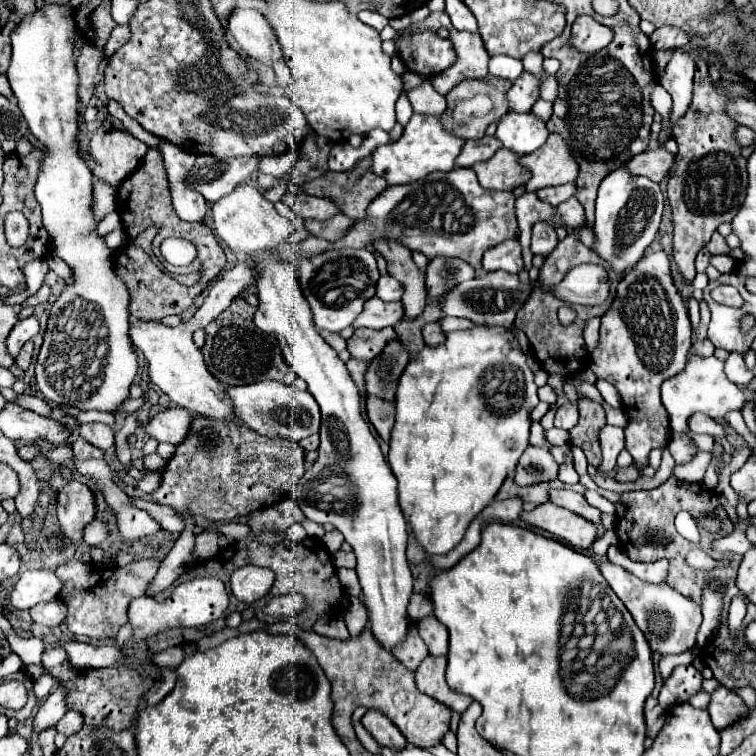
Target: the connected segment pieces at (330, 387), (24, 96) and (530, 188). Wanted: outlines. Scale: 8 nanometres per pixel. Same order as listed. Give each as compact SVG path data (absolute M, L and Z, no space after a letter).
M275 251L253 255L259 277L259 307L253 317L257 327L273 335L281 345L293 371L305 379L309 393L321 407L321 443L315 463L299 479L293 499L307 519L315 523L331 523L345 535L357 557L357 575L363 587L369 627L381 647L391 651L405 641L409 629L409 597L413 593L413 577L405 559L407 523L397 503L397 479L361 415L359 389L353 383L345 363L313 329L309 305L299 289L297 271L291 263L277 261Z
M45 5L35 11L35 15L25 17L11 35L13 41L13 57L7 71L7 79L11 89L19 101L19 109L29 125L29 131L45 145L47 157L43 159L39 179L35 183L35 197L43 209L45 229L53 237L53 251L65 263L69 263L75 271L73 283L67 285L61 297L53 303L51 315L47 321L45 341L39 351L35 363L35 381L39 391L53 405L75 405L83 409L99 409L113 411L117 409L129 395L129 385L137 375L137 357L133 345L129 341L129 297L125 285L117 281L113 273L111 249L103 243L103 237L95 233L95 219L91 211L93 191L91 191L91 169L83 161L77 151L77 69L75 69L75 51L73 51L73 35L77 27L73 17L67 13L67 7Z
M549 135L541 149L521 157L519 163L531 173L531 179L525 185L527 193L565 185L577 177L577 165L573 165L573 157L569 157L569 147L557 135Z

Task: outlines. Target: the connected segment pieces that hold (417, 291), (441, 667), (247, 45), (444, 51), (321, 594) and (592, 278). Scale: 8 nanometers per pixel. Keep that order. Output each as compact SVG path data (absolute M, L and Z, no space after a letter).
M377 241L375 251L379 251L387 261L387 271L391 277L395 277L403 285L403 309L405 309L405 321L413 321L419 317L427 305L427 287L425 287L425 275L419 273L419 269L413 265L411 251L403 245L393 245L393 241Z
M433 655L425 657L415 671L417 689L437 699L439 703L447 705L451 711L463 713L473 699L449 689L449 685L445 683L445 667L447 667L447 657L433 657Z
M237 7L227 21L227 31L233 35L243 57L261 61L265 65L273 65L283 59L281 45L271 25L257 9Z
M405 29L397 33L395 45L405 69L417 75L433 77L453 65L453 43L449 39L441 39L437 31Z
M253 539L239 541L239 543L233 543L225 549L221 549L217 553L217 557L211 557L209 561L205 561L205 565L201 563L201 565L189 567L177 579L177 583L187 581L187 579L195 579L195 577L217 577L229 587L231 573L243 565L259 565L259 567L267 567L275 573L275 583L273 583L273 589L269 591L267 597L275 597L279 593L283 593L283 595L285 593L301 593L307 599L307 609L301 613L301 617L297 621L297 625L303 631L309 631L319 615L331 611L331 607L339 607L345 597L345 591L337 579L333 559L329 557L329 553L325 551L325 545L319 539L311 539L311 541L303 541L303 543L291 543L287 539L277 545L261 545L261 543L255 543Z
M577 265L577 269L573 269L553 293L573 305L599 305L609 293L607 271L601 265Z

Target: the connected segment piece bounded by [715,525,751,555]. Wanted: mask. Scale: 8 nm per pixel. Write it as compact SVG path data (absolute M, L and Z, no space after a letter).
M737 525L735 531L731 535L727 535L725 539L715 541L715 549L721 551L721 553L739 553L739 555L743 555L749 547L751 545L745 537L745 527L741 527L741 525Z

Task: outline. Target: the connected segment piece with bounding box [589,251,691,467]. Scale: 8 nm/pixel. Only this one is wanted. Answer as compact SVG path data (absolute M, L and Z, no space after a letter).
M665 251L649 253L619 281L613 305L601 317L599 345L591 351L589 363L597 379L609 381L619 391L629 417L625 449L643 467L647 467L651 449L669 445L669 421L661 405L661 383L685 367L689 349L691 323L685 303L673 287L669 259Z

